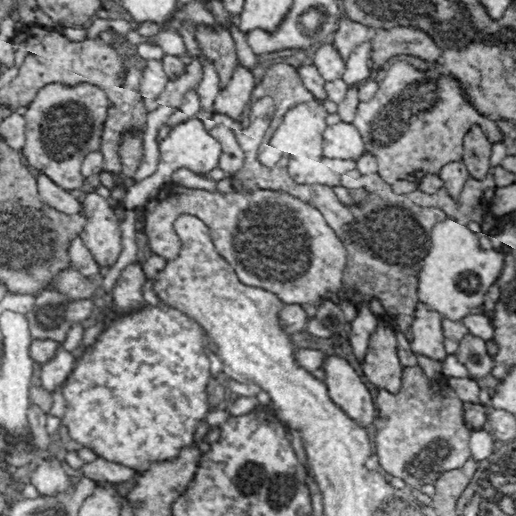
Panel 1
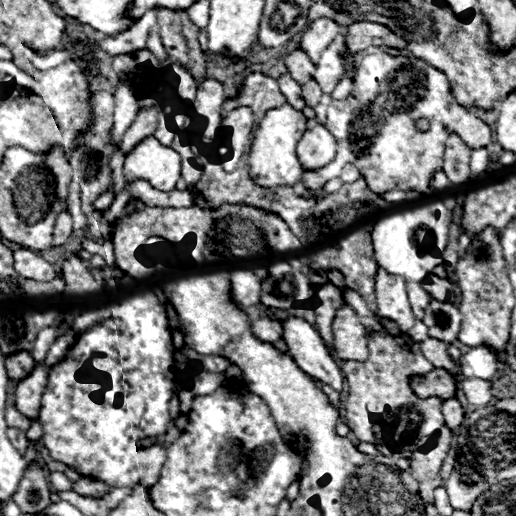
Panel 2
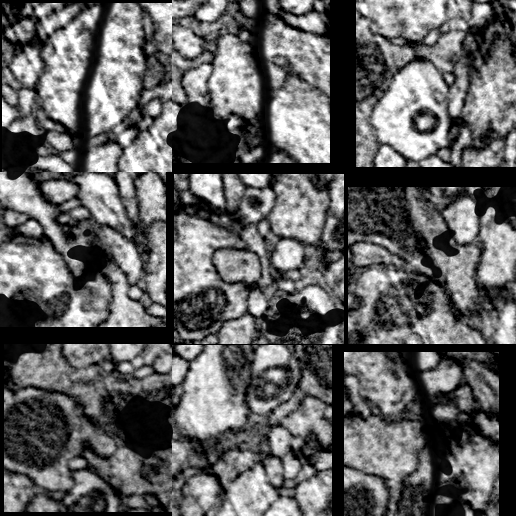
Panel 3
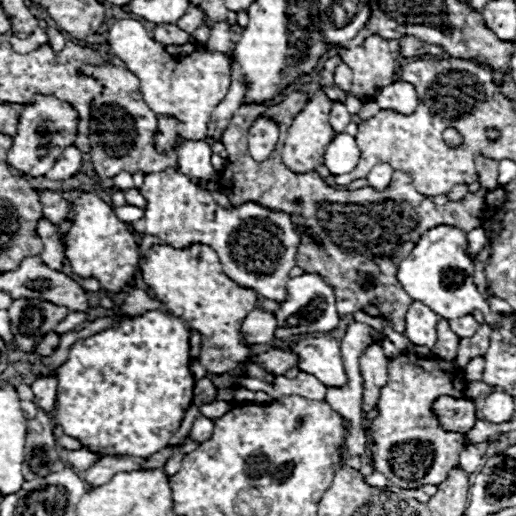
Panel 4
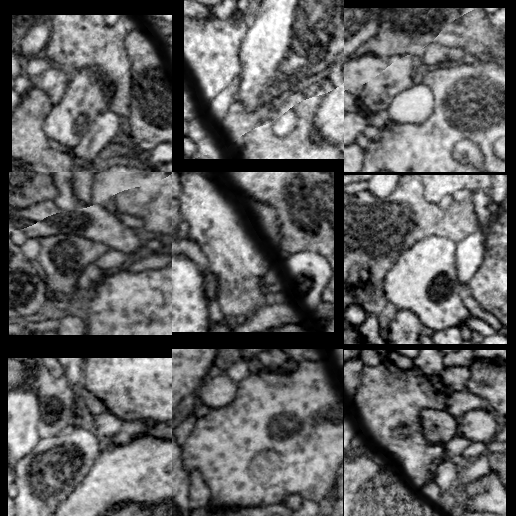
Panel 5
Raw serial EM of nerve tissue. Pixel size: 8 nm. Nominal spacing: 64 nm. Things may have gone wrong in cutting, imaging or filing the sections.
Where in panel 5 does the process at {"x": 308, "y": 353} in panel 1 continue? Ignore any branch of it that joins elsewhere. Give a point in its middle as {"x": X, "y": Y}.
{"x": 276, "y": 316}

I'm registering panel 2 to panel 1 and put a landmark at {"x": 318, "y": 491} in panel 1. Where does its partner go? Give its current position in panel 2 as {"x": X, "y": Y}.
{"x": 292, "y": 461}

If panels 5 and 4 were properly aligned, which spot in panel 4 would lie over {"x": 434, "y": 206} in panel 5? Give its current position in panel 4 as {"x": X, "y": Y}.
{"x": 431, "y": 201}

